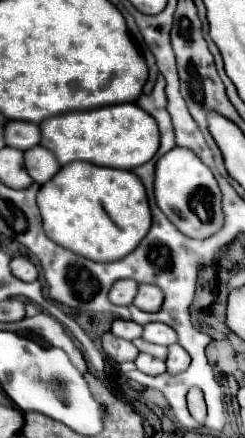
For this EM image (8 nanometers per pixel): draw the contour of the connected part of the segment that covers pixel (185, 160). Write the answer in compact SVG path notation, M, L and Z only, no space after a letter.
M174 147L156 163L156 181L154 195L158 207L164 215L186 235L192 239L208 239L218 233L224 225L222 211L222 193L218 181L212 171L190 151L184 147Z

